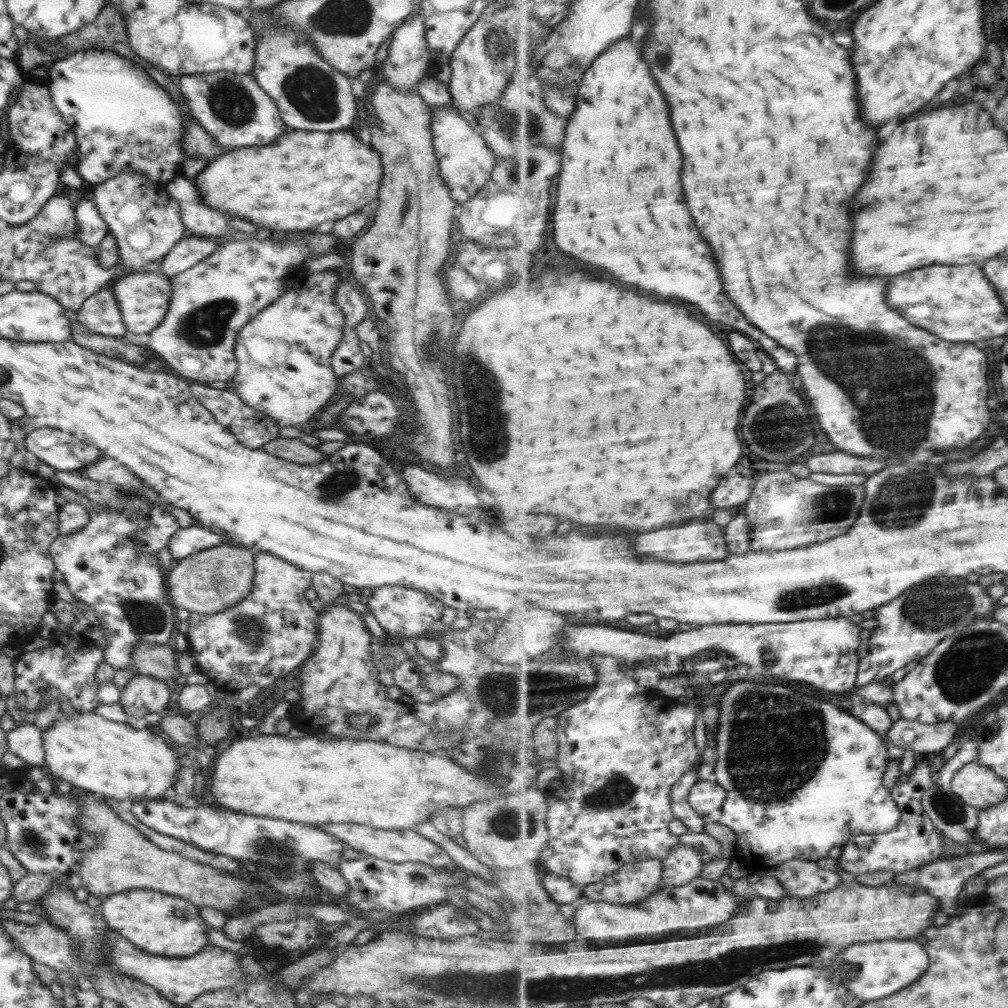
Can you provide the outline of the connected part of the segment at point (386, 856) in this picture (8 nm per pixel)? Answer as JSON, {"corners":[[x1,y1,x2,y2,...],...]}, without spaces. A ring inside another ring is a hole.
{"corners":[[352,822,342,824,328,823,318,825,318,827,320,827,320,830,324,830,324,832,336,836,338,840,348,843,354,850,366,855,372,855,382,860,393,863,420,862,422,864,428,864,428,866,432,866,432,868,453,869,456,867,452,858,446,851,432,840,420,835,416,829,386,830]]}

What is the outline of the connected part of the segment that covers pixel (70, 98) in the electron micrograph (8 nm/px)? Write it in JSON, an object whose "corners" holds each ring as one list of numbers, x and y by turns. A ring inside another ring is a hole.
{"corners":[[99,47,67,54,50,68,46,84,56,109,64,122,76,135,78,150,74,168,85,181,87,190,103,180,114,177,122,171,136,171,146,175,150,181,165,184,174,179,186,159,184,153,184,121,182,112,169,93,166,92,146,70,132,60,120,56,113,50]]}

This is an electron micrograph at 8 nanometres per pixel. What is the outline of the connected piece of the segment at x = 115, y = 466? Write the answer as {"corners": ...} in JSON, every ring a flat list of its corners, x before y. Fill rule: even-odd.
{"corners":[[102,458,97,464,89,465,82,471,74,471,83,478,90,478,102,483,112,483,114,486,130,486,140,488,145,483,136,474,129,472,126,466,112,458]]}

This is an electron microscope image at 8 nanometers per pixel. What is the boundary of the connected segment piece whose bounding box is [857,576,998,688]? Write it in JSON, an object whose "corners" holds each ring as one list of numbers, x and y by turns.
{"corners":[[928,578,902,593,896,602,882,606,876,612,877,626,869,640,869,655,860,663,857,688,883,683,912,662,923,661,945,638,972,626,978,618,990,617,998,608,998,600,990,596,988,587,972,583,968,578]]}

